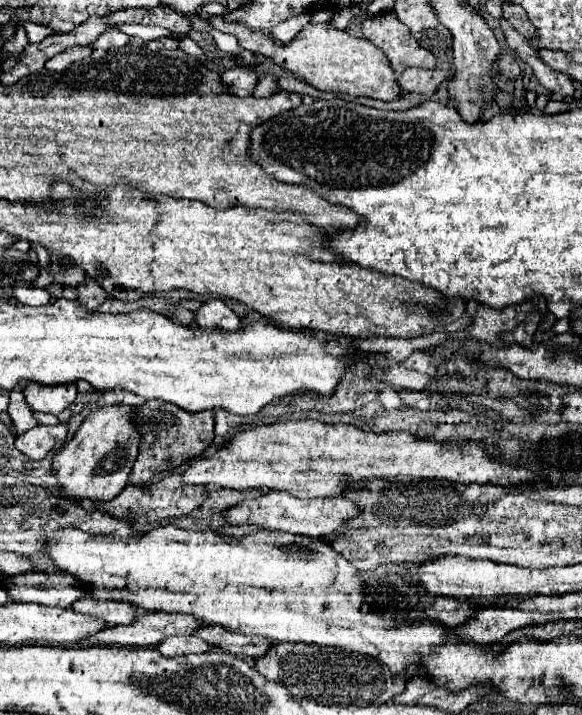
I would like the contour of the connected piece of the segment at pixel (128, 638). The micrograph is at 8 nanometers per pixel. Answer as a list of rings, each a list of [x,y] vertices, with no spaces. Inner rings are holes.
[[[152,612],[152,614],[140,614],[134,624],[112,626],[108,630],[102,630],[102,634],[94,634],[92,640],[96,640],[102,646],[126,646],[126,648],[136,648],[138,646],[138,648],[146,648],[146,646],[158,646],[160,642],[164,642],[168,636],[174,636],[174,634],[194,634],[202,626],[206,626],[202,620],[190,618],[188,614],[166,614],[166,612],[158,614],[158,612]]]

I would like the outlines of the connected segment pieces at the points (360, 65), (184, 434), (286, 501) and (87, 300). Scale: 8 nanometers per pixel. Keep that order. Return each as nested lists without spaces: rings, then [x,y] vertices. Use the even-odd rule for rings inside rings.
[[[212,16],[210,22],[214,28],[234,34],[238,38],[240,48],[250,50],[254,54],[264,54],[270,60],[274,60],[280,66],[286,66],[292,70],[298,78],[306,80],[310,86],[324,90],[324,92],[340,92],[348,96],[368,96],[384,102],[400,100],[402,98],[402,88],[398,86],[396,72],[392,70],[388,58],[384,56],[382,50],[374,48],[368,40],[354,38],[332,24],[316,24],[316,26],[306,26],[290,44],[276,44],[272,42],[270,36],[264,32],[254,32],[248,26],[242,26],[238,22],[226,24],[220,16]]]
[[[146,400],[136,406],[134,420],[140,432],[138,458],[130,472],[132,486],[148,486],[158,480],[158,474],[168,474],[176,466],[202,454],[214,440],[214,414],[212,412],[186,412],[180,406],[162,400]]]
[[[268,492],[256,500],[244,500],[230,510],[226,510],[226,520],[230,524],[260,524],[268,530],[282,530],[292,534],[304,534],[304,536],[326,536],[336,530],[340,530],[350,518],[356,518],[362,514],[362,508],[356,506],[350,498],[338,496],[338,498],[294,498],[286,492]]]
[[[86,276],[84,284],[78,284],[76,286],[78,290],[78,302],[88,310],[88,312],[96,312],[98,306],[108,300],[108,294],[106,290],[96,282],[96,278],[92,276]]]

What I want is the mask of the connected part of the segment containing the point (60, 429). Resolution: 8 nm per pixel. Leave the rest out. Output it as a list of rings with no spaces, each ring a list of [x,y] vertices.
[[[64,422],[56,426],[36,426],[20,436],[16,436],[14,446],[26,454],[30,460],[42,460],[50,450],[64,444],[68,426]]]

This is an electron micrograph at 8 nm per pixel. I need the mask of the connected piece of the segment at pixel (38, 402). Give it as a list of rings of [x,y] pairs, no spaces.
[[[28,382],[24,388],[26,404],[34,412],[50,414],[60,414],[68,408],[76,400],[76,394],[76,386],[54,386],[54,390],[46,390],[46,386],[34,386],[34,382]]]

